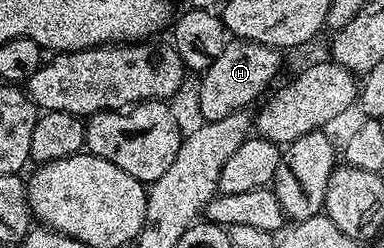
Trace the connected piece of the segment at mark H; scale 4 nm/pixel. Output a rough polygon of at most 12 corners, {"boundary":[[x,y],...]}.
{"boundary":[[228,39],[202,73],[199,112],[246,109],[283,68],[284,53]]}

